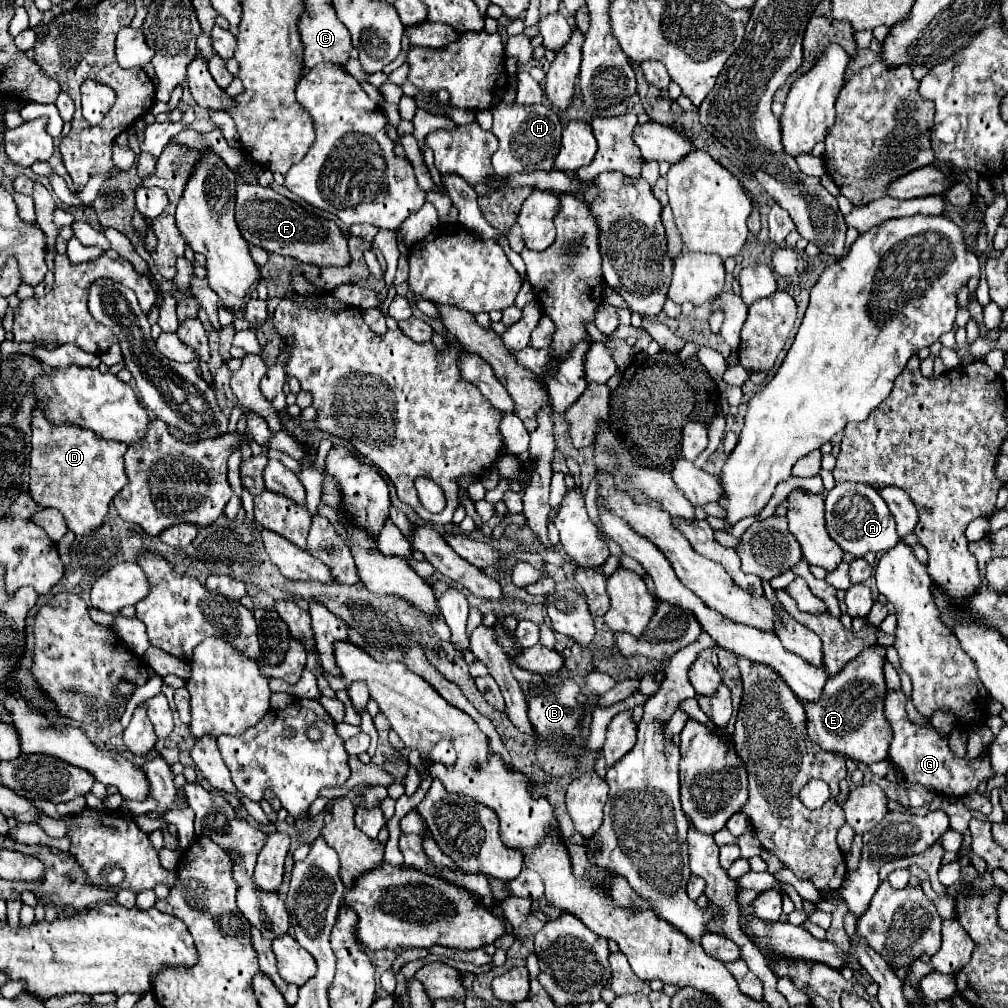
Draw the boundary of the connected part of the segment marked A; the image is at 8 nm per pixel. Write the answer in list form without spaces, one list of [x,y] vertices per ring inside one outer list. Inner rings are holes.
[[[837,483],[829,495],[825,497],[825,521],[831,539],[853,557],[863,557],[865,553],[885,553],[893,543],[897,543],[895,519],[887,509],[883,497],[871,487],[863,483]]]

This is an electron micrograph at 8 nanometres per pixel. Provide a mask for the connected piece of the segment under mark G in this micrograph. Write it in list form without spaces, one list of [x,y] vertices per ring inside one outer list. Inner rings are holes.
[[[889,689],[885,695],[885,719],[891,725],[891,747],[889,747],[889,761],[893,761],[907,783],[917,783],[927,789],[937,791],[943,797],[965,797],[965,793],[977,791],[983,781],[991,781],[995,771],[991,767],[989,753],[983,751],[977,759],[957,757],[949,747],[949,735],[941,735],[929,721],[927,725],[913,723],[907,715],[907,697],[903,689]]]

